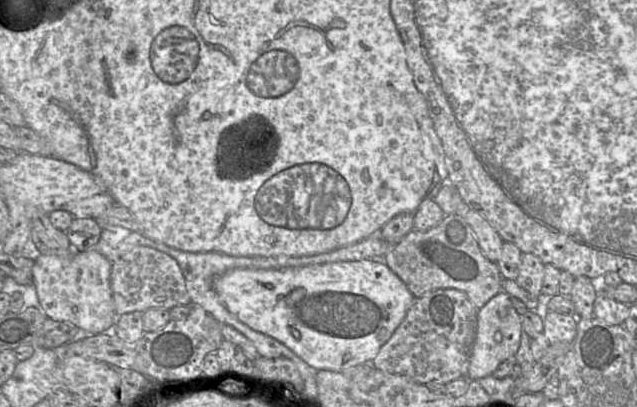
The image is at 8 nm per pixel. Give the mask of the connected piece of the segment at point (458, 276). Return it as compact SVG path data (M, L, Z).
M446 215L442 221L435 227L427 231L416 231L412 230L408 233L400 242L392 247L392 249L382 258L384 263L401 279L401 281L406 285L409 291L413 294L415 298L419 298L427 292L438 290L438 289L457 289L464 292L474 306L479 310L482 308L491 298L497 295L503 290L503 280L500 270L496 262L489 260L482 252L477 239L466 220L462 216L457 215Z

